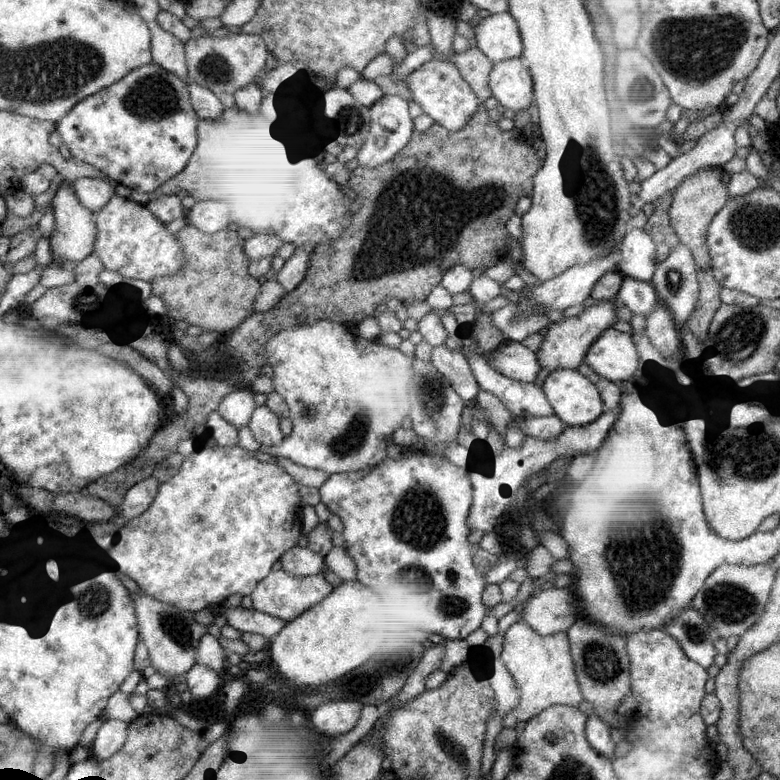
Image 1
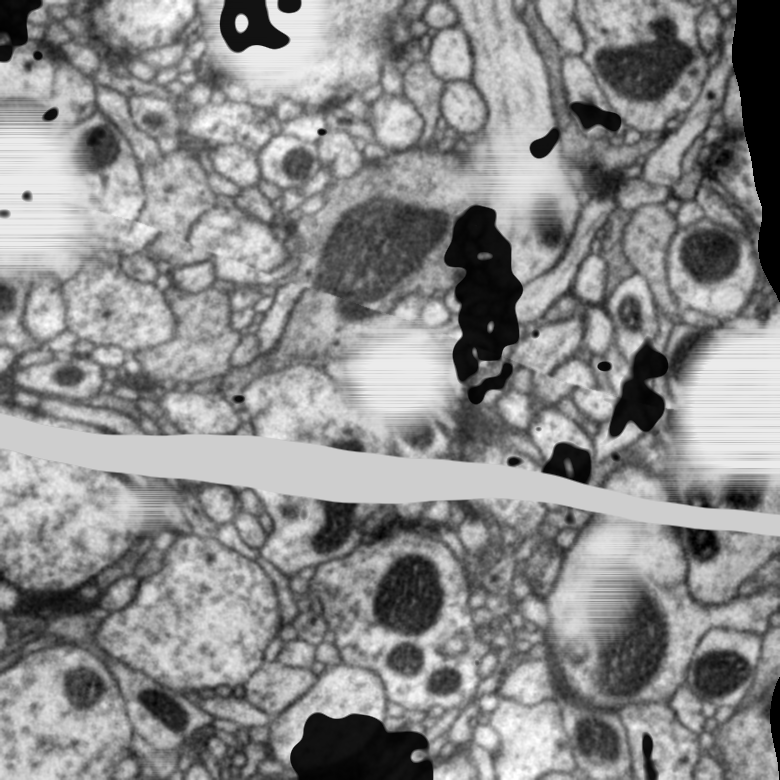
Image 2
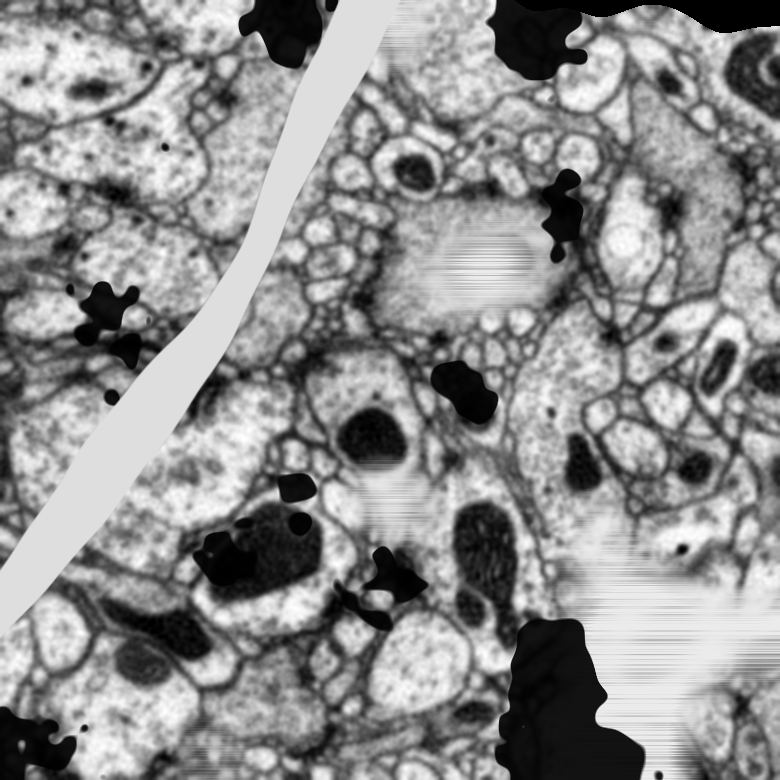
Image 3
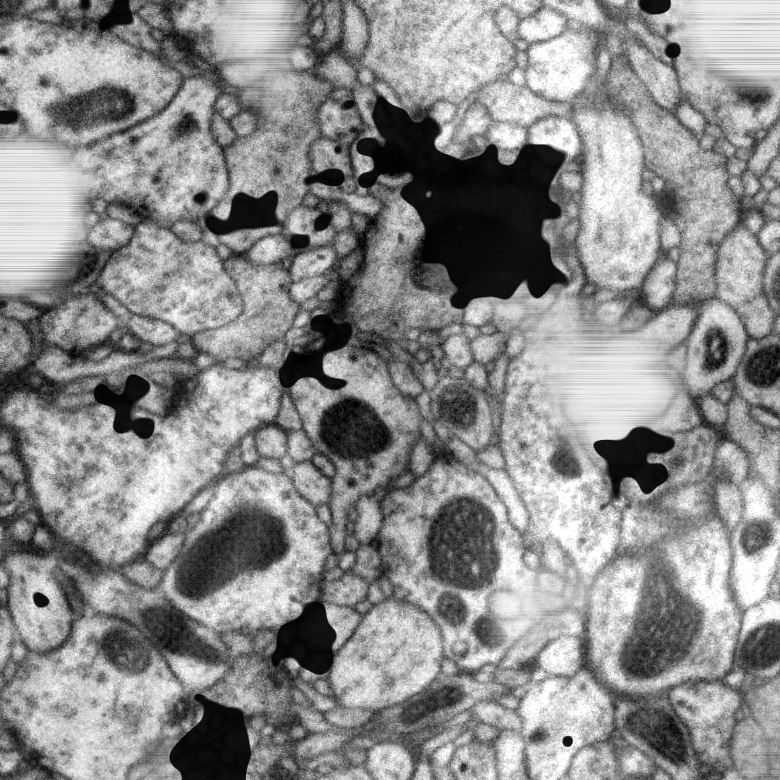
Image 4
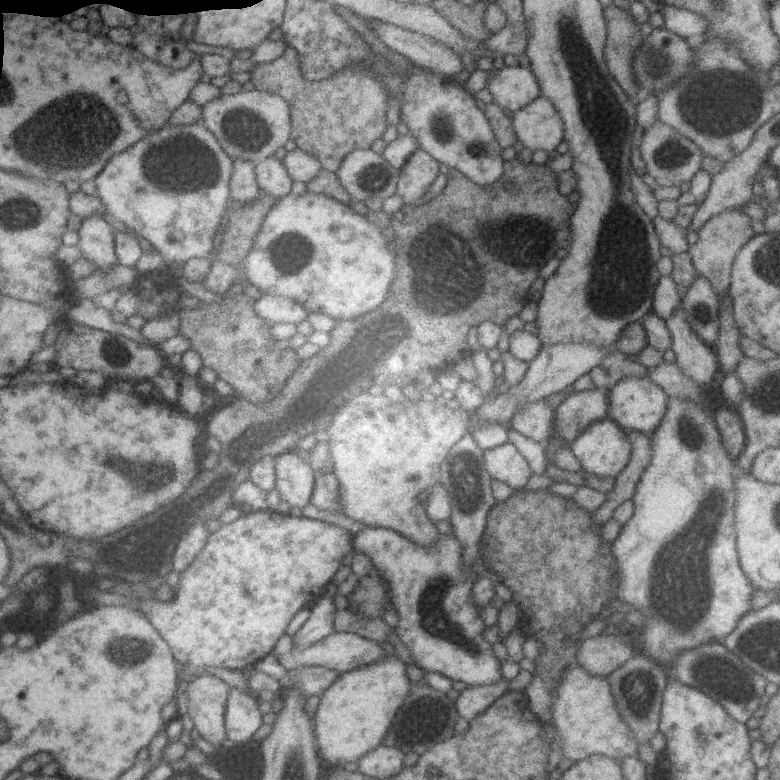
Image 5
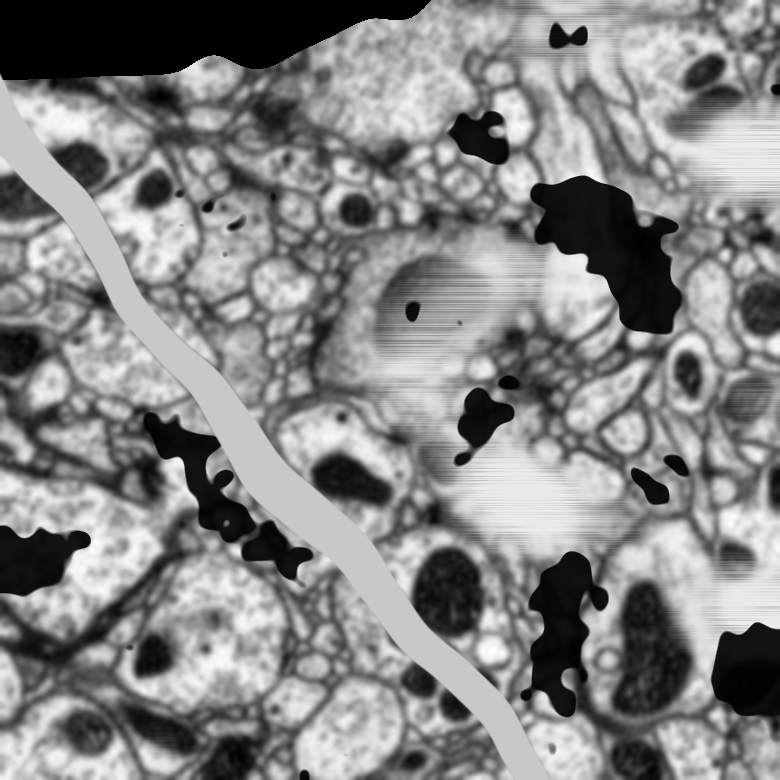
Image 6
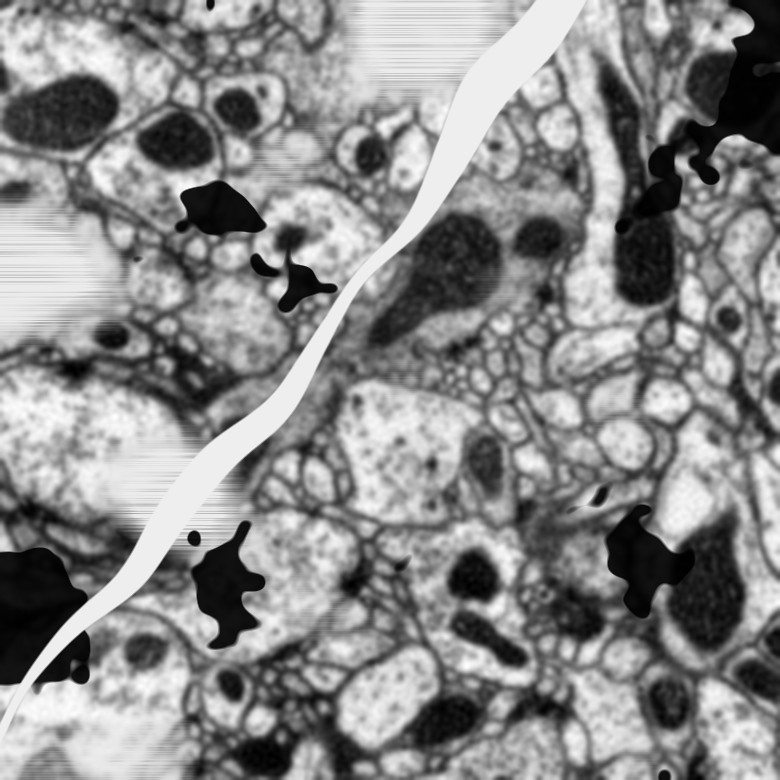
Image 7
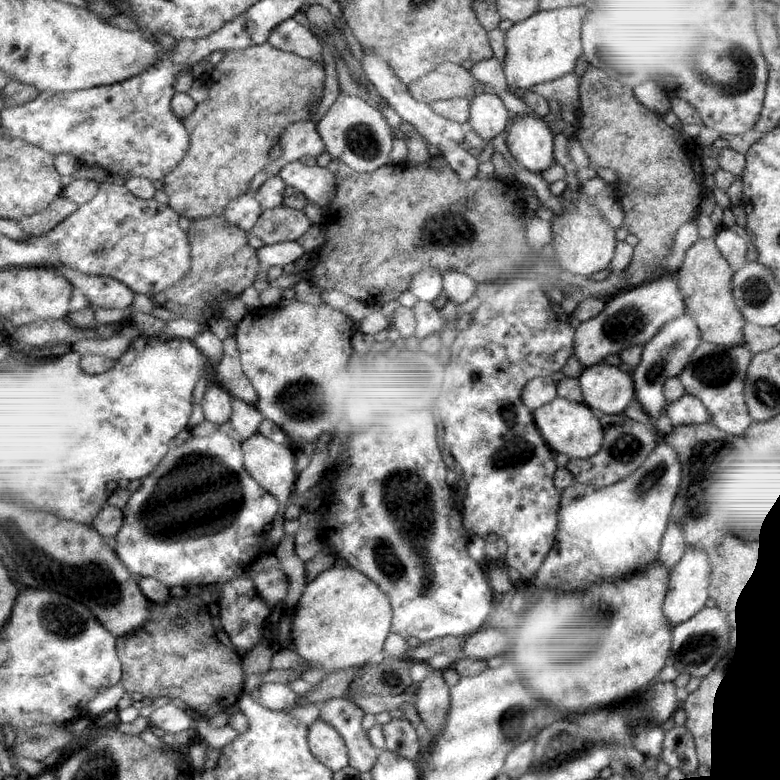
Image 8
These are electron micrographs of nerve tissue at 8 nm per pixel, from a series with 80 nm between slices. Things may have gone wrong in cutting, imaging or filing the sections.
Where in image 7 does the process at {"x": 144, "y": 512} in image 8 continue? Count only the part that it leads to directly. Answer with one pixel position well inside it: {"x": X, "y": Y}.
{"x": 278, "y": 572}

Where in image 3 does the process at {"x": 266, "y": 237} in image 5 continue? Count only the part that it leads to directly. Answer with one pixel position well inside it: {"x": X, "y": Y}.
{"x": 322, "y": 232}

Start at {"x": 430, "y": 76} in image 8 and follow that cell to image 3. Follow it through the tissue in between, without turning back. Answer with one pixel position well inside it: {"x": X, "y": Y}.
{"x": 516, "y": 113}

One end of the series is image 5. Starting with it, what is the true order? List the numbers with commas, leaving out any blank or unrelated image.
5, 7, 1, 2, 6, 4, 3, 8

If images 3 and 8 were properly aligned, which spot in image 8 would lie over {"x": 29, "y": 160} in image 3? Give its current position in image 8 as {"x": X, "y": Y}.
{"x": 18, "y": 133}

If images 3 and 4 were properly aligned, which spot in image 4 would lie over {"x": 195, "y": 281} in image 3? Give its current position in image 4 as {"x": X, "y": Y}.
{"x": 212, "y": 291}

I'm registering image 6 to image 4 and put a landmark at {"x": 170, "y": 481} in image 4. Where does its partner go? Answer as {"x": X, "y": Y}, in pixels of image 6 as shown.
{"x": 128, "y": 559}

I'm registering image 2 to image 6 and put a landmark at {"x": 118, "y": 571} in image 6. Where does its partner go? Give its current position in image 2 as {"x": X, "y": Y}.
{"x": 104, "y": 542}

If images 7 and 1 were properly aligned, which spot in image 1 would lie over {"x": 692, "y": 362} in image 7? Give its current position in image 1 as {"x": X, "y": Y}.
{"x": 638, "y": 315}

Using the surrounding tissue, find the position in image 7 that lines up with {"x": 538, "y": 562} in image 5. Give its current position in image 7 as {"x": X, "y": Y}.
{"x": 566, "y": 560}

